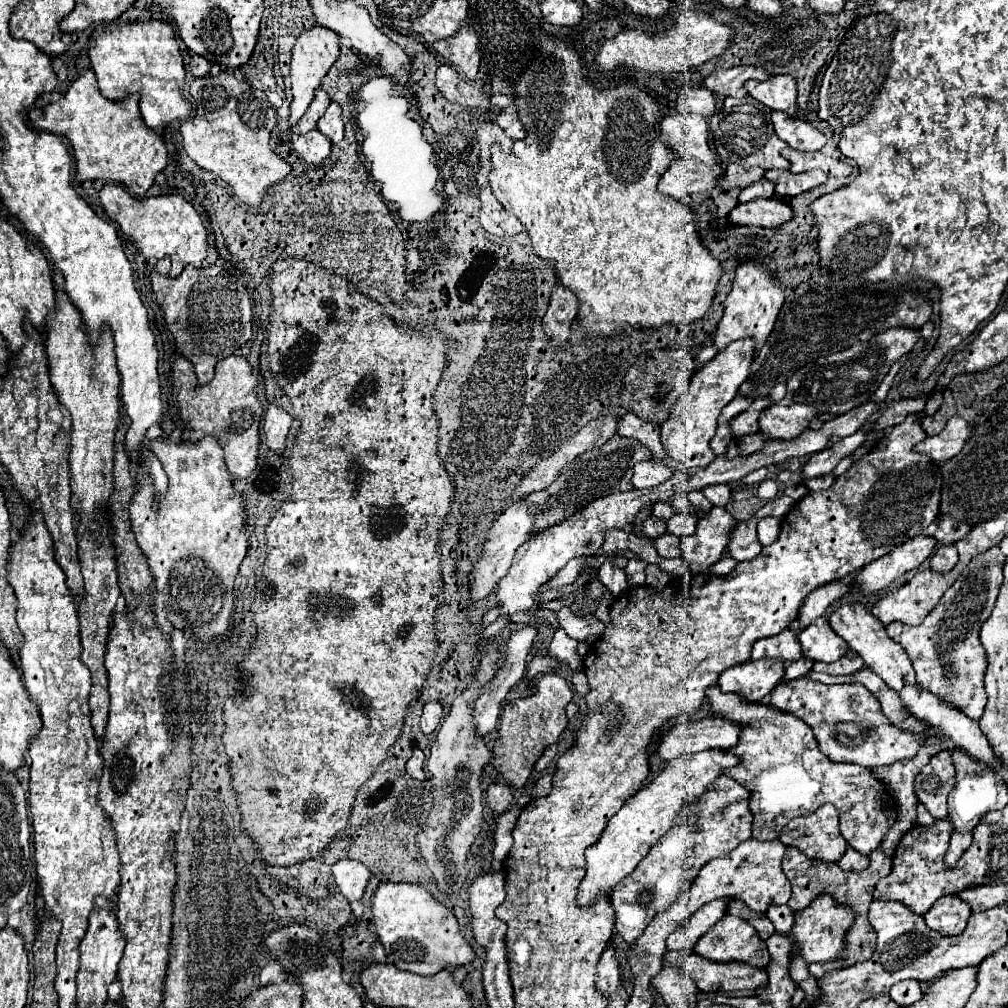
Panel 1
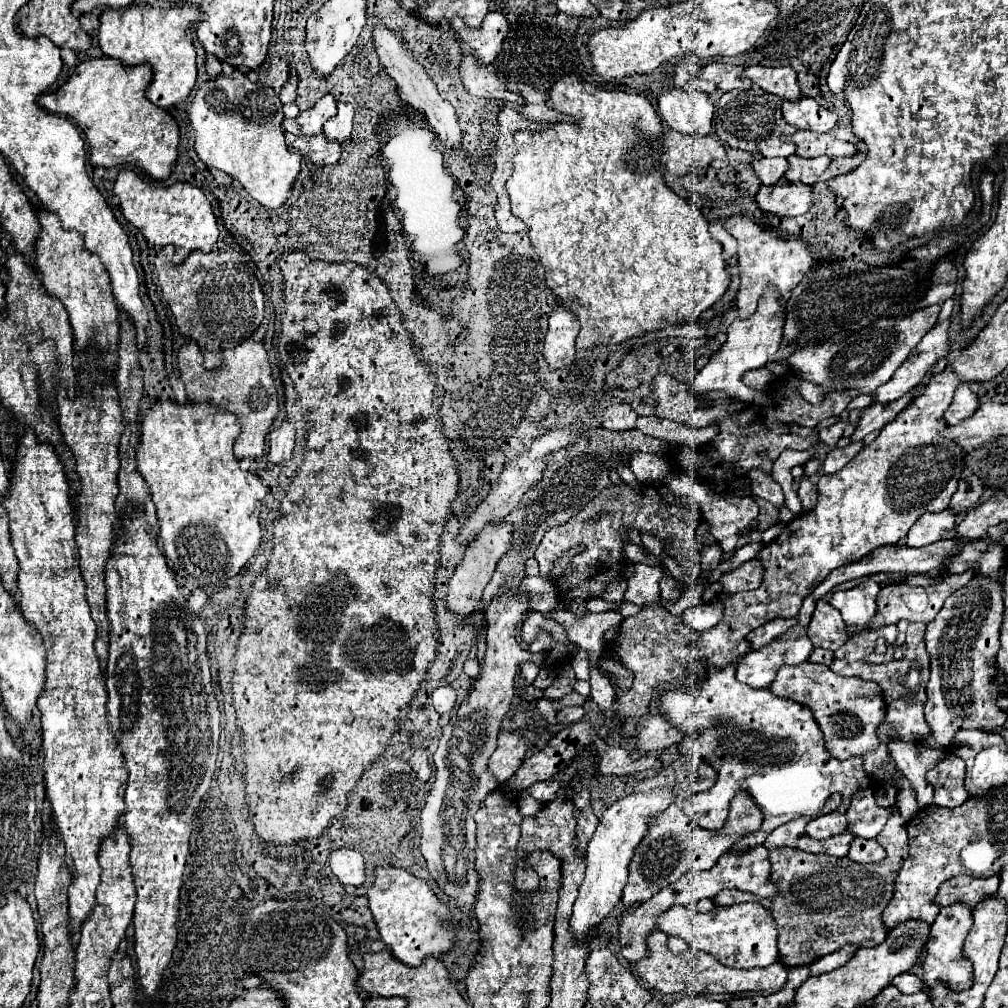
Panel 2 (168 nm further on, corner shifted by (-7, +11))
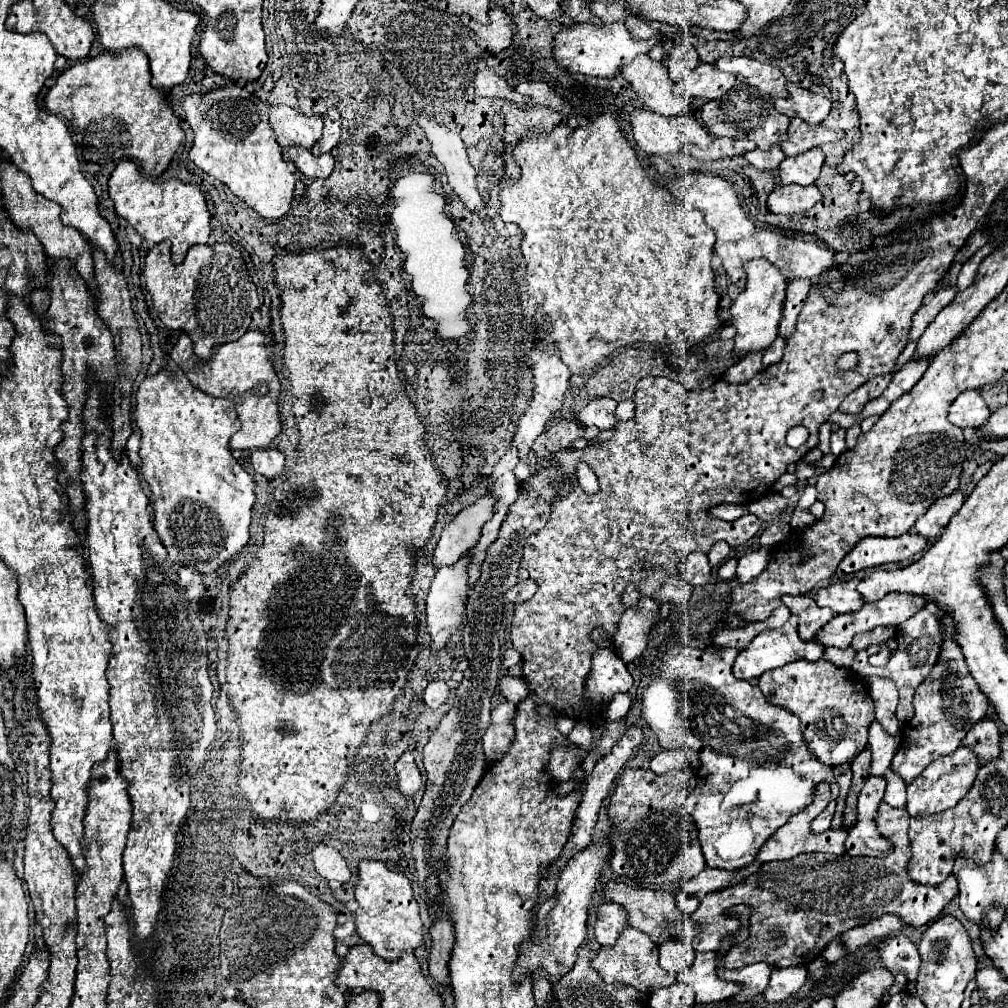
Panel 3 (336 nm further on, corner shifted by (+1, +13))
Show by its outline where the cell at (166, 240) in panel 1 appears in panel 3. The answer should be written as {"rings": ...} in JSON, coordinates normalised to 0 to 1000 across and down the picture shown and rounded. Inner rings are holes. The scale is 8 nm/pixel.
{"rings":[[[119,160],[109,174],[107,191],[113,199],[113,207],[123,215],[145,239],[159,241],[163,237],[171,239],[171,259],[181,261],[185,249],[190,243],[204,243],[208,233],[208,211],[202,193],[192,184],[183,184],[177,178],[153,180],[139,172],[133,160]]]}

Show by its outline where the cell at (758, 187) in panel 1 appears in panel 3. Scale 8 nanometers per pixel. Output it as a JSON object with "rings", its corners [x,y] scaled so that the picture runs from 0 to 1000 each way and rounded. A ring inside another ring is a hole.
{"rings":[[[766,144],[766,146],[764,146],[764,148],[760,148],[760,150],[748,148],[748,150],[740,152],[738,156],[740,156],[740,160],[742,160],[742,162],[746,162],[746,164],[748,164],[748,166],[752,166],[752,168],[768,170],[768,168],[772,168],[772,164],[776,162],[778,152],[776,152],[776,148],[774,148],[772,144]]]}

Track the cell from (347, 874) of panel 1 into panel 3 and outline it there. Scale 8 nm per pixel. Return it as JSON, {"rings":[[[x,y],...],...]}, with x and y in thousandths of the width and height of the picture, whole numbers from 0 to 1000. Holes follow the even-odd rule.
{"rings":[[[315,838],[310,844],[310,854],[313,864],[325,872],[325,874],[335,874],[335,876],[343,876],[347,872],[347,862],[341,856],[339,848],[323,838]]]}

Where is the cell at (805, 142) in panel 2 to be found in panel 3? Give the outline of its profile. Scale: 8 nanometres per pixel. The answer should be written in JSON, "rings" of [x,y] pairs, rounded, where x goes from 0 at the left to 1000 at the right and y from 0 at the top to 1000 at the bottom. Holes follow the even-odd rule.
{"rings":[[[794,116],[784,120],[782,126],[782,138],[774,144],[778,154],[792,154],[804,146],[813,146],[817,142],[829,140],[831,138],[831,130],[829,128],[817,128],[815,124],[804,124],[800,120],[796,120]]]}

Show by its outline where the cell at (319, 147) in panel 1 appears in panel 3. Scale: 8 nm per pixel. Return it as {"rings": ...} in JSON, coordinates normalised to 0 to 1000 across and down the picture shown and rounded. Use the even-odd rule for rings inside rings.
{"rings":[[[284,148],[282,158],[290,160],[306,178],[323,178],[331,166],[331,156],[327,152],[312,156],[306,148]]]}

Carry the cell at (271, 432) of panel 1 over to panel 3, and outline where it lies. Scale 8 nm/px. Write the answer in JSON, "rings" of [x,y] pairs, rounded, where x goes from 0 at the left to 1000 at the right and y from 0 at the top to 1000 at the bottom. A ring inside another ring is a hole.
{"rings":[[[274,445],[272,447],[252,447],[248,457],[250,457],[252,467],[264,475],[272,475],[280,471],[282,467],[282,451]]]}

